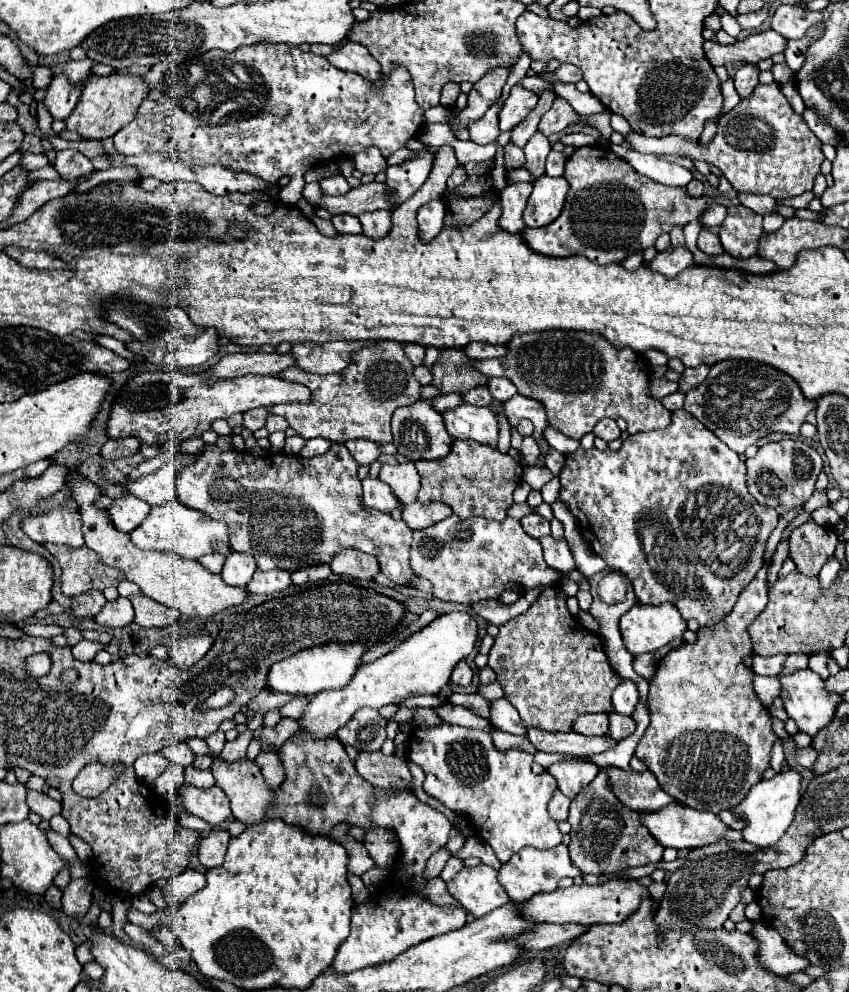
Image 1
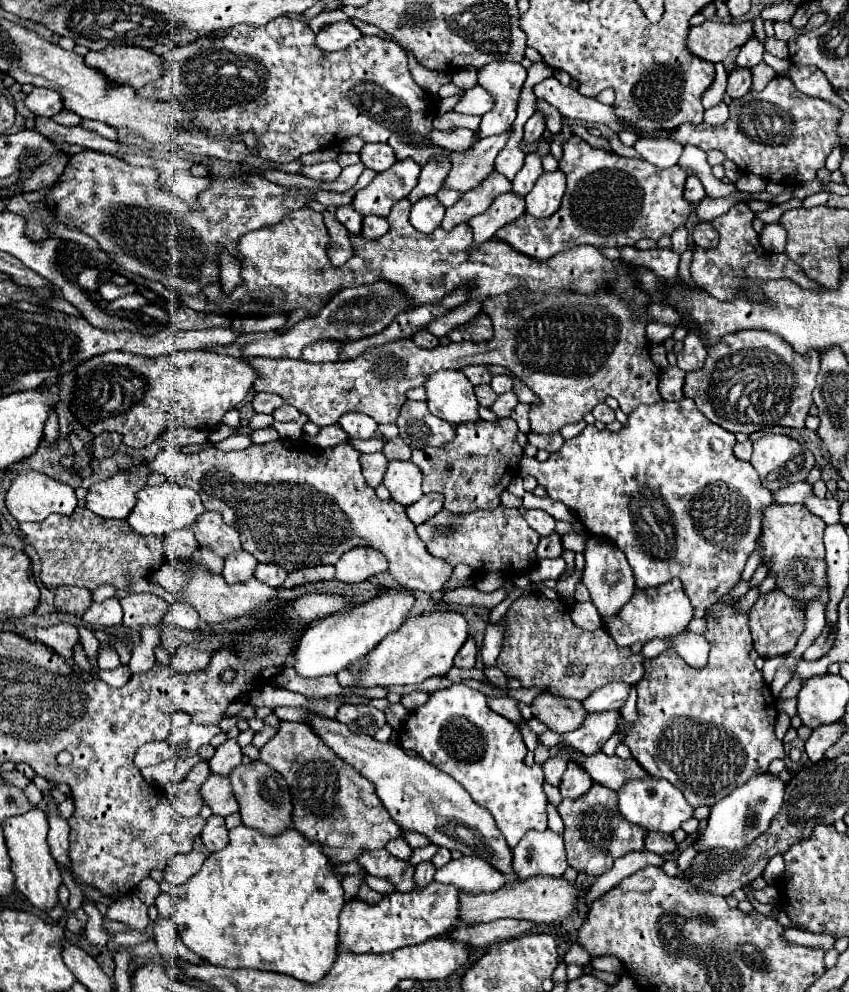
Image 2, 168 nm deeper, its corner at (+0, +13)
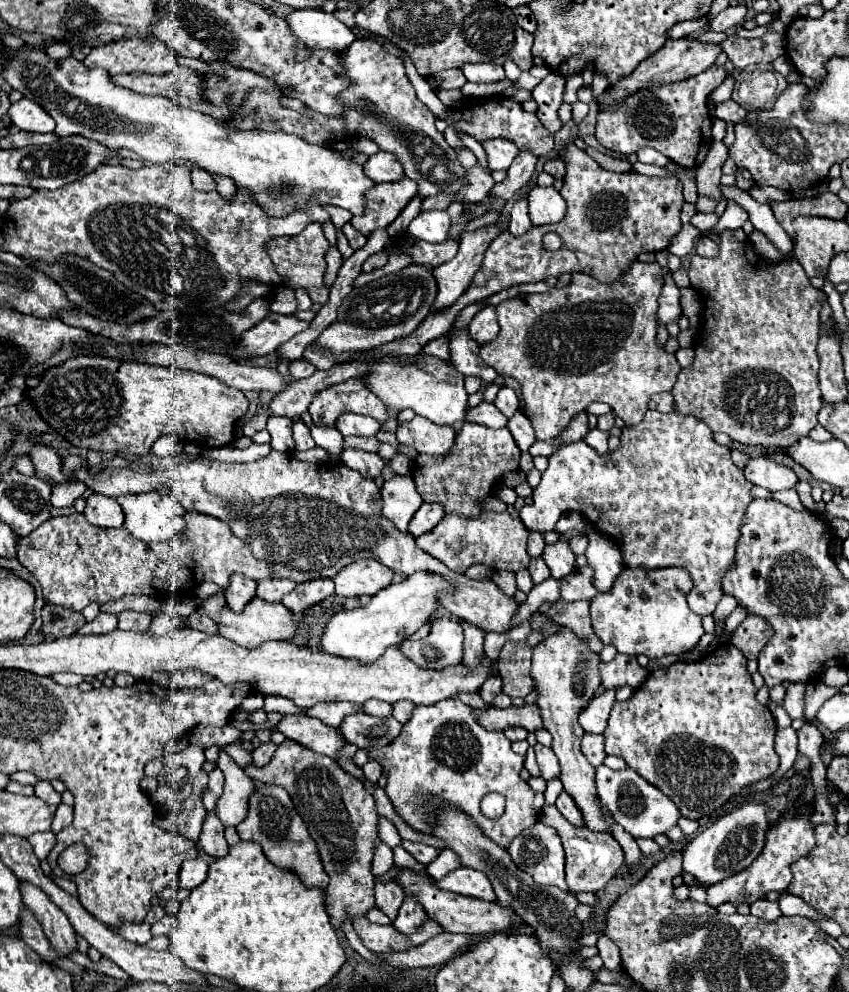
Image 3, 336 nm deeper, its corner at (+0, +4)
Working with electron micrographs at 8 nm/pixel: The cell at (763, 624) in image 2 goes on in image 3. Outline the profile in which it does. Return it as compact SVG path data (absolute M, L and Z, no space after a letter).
M749 614L733 632L731 644L737 646L747 658L757 658L765 648L767 638L773 638L773 628L765 618L757 618L757 614Z

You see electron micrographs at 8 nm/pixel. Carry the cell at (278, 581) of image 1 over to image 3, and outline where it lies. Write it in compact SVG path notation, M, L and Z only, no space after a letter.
M267 578L257 584L257 596L267 600L267 602L281 602L285 594L289 594L297 584L291 580L277 580L277 578Z

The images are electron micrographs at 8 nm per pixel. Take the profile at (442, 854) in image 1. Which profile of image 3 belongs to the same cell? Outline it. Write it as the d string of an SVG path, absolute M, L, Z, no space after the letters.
M407 896L399 910L399 916L393 920L393 926L403 934L411 934L421 926L425 918L427 918L425 908L413 896Z

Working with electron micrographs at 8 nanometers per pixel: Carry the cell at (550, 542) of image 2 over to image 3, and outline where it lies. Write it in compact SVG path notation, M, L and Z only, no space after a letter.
M541 556L531 558L531 562L529 562L529 572L531 572L531 578L533 578L535 584L541 584L543 580L547 580L547 578L551 576L551 572L549 572L549 568L547 568L547 564L543 562Z

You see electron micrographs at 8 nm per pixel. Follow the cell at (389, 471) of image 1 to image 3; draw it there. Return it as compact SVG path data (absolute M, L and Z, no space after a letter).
M395 474L381 488L381 496L383 496L383 514L389 520L393 520L401 532L407 532L409 520L423 504L411 474L405 474L405 476Z

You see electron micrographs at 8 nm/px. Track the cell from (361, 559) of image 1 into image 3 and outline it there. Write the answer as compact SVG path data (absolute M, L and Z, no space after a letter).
M357 560L335 576L335 594L343 598L373 596L393 582L393 570L377 560Z

